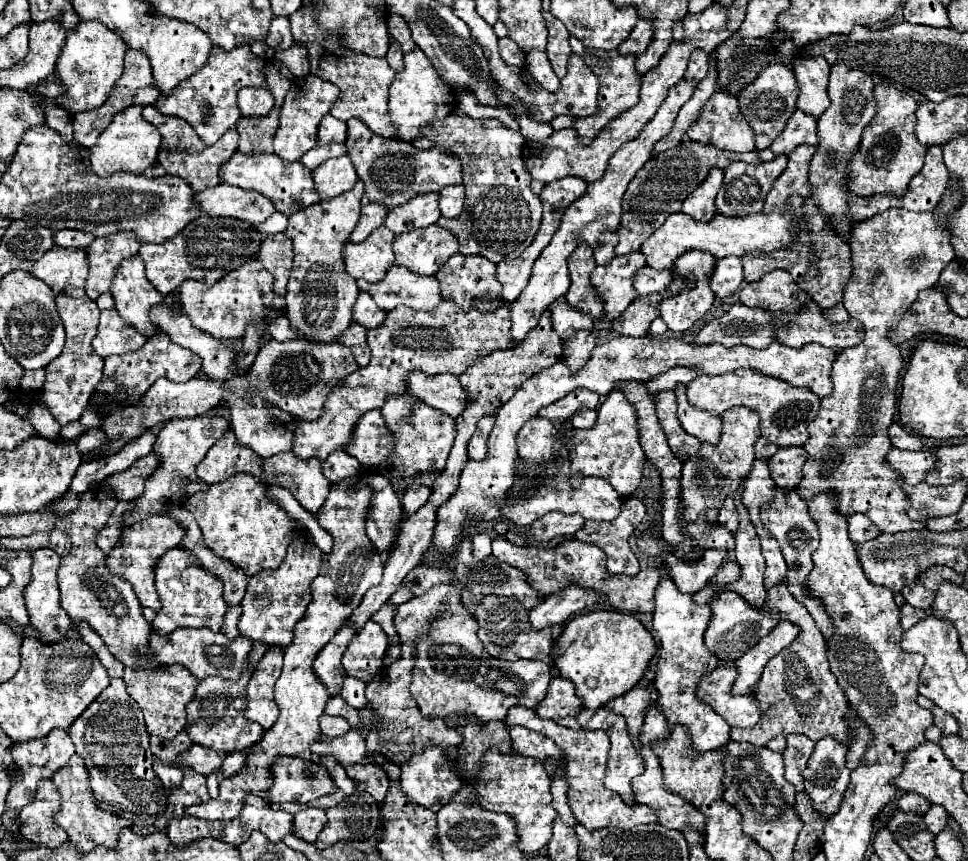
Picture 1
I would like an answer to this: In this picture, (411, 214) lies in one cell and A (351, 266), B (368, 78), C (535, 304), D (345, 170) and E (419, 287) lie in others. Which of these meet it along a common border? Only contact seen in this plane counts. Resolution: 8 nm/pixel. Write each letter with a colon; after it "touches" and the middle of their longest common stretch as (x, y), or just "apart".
A: touches (390, 230)
B: apart
C: apart
D: apart
E: apart

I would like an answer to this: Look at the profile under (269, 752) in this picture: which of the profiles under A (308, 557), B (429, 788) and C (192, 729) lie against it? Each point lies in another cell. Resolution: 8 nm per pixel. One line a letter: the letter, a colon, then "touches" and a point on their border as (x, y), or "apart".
A: touches (304, 612)
B: apart
C: touches (259, 741)

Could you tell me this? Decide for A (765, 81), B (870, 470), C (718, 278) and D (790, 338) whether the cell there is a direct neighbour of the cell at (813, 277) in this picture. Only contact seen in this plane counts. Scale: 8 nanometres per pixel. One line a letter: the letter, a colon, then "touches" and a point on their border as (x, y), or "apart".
A: apart
B: touches (851, 273)
C: touches (742, 269)
D: touches (793, 280)

